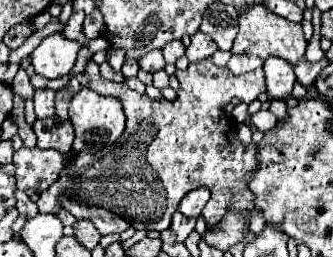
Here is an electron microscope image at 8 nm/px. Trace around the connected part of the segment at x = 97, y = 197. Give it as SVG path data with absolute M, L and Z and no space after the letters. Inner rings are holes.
M204 58L204 62L194 62L186 70L178 70L180 88L178 88L178 96L174 102L150 100L146 94L138 94L138 92L130 90L124 82L116 84L116 82L104 80L100 76L96 62L88 62L86 74L90 74L88 86L94 92L104 94L104 96L116 96L122 102L124 112L126 112L126 130L106 150L100 150L98 154L76 154L74 162L66 162L66 166L62 170L62 178L40 194L40 198L36 202L38 212L54 214L60 208L58 196L66 194L84 204L100 206L100 208L106 208L106 210L122 216L136 230L162 232L162 230L170 228L172 214L176 212L180 200L190 190L196 190L202 186L208 188L212 194L210 202L206 204L201 214L206 220L208 230L214 230L218 226L218 222L226 216L228 210L248 214L254 208L254 204L252 204L254 194L250 192L248 182L250 182L252 174L258 170L258 158L256 158L258 144L254 144L254 142L242 144L238 140L238 132L236 130L230 132L230 128L234 128L234 122L232 122L232 116L228 116L224 112L224 106L230 104L232 98L240 98L242 102L254 102L258 98L258 94L264 92L264 70L262 68L248 72L248 74L234 76L234 74L230 74L228 68L216 66L212 62L212 58Z

